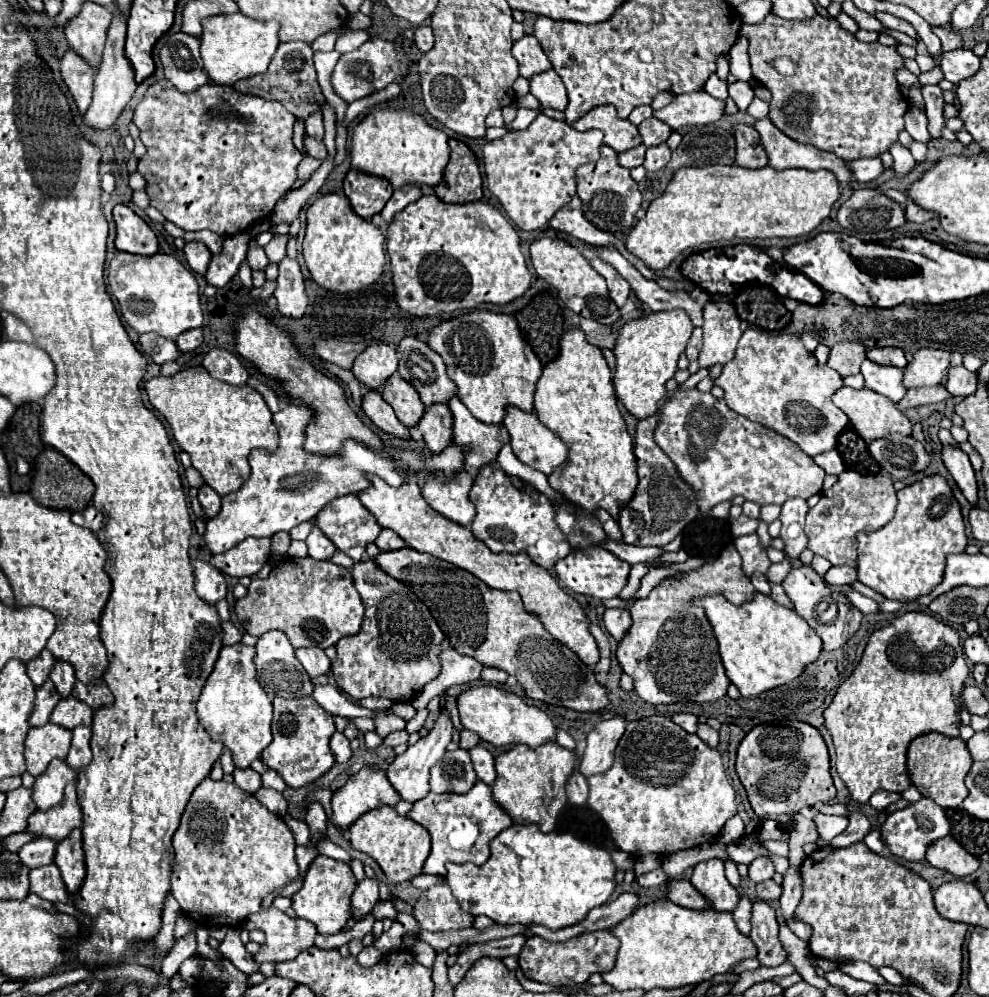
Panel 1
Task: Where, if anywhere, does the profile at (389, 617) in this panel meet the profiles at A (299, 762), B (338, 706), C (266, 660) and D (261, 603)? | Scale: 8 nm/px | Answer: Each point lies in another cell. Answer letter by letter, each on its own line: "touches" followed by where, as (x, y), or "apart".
A: apart
B: touches (340, 688)
C: apart
D: touches (364, 609)

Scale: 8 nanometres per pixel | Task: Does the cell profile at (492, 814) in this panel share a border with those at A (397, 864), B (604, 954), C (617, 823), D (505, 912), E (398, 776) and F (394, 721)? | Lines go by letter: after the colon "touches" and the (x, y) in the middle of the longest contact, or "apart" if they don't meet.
A: touches (429, 836)
B: apart
C: apart
D: touches (472, 862)
E: touches (422, 798)
F: apart

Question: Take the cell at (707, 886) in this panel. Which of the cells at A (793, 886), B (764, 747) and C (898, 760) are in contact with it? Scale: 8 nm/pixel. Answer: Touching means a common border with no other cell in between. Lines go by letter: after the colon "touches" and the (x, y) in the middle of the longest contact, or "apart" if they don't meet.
A: apart
B: apart
C: apart

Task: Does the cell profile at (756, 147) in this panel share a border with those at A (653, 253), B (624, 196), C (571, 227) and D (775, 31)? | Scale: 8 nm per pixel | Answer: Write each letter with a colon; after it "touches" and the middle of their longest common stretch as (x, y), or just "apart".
A: touches (749, 168)
B: apart
C: apart
D: apart

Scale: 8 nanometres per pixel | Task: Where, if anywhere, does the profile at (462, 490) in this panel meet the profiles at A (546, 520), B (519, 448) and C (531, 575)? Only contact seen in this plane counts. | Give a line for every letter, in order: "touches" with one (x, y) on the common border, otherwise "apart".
A: touches (471, 501)
B: apart
C: touches (439, 512)

